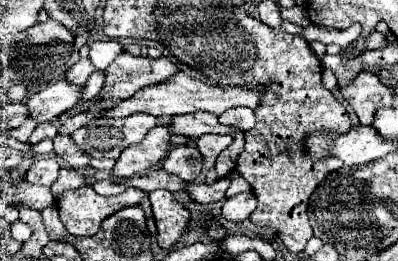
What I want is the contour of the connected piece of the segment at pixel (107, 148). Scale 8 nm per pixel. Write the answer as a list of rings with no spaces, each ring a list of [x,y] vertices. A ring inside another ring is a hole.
[[[132,113],[124,119],[92,119],[88,125],[76,129],[72,139],[90,157],[118,159],[118,155],[134,143],[140,143],[144,135],[156,127],[158,119],[148,113]]]

